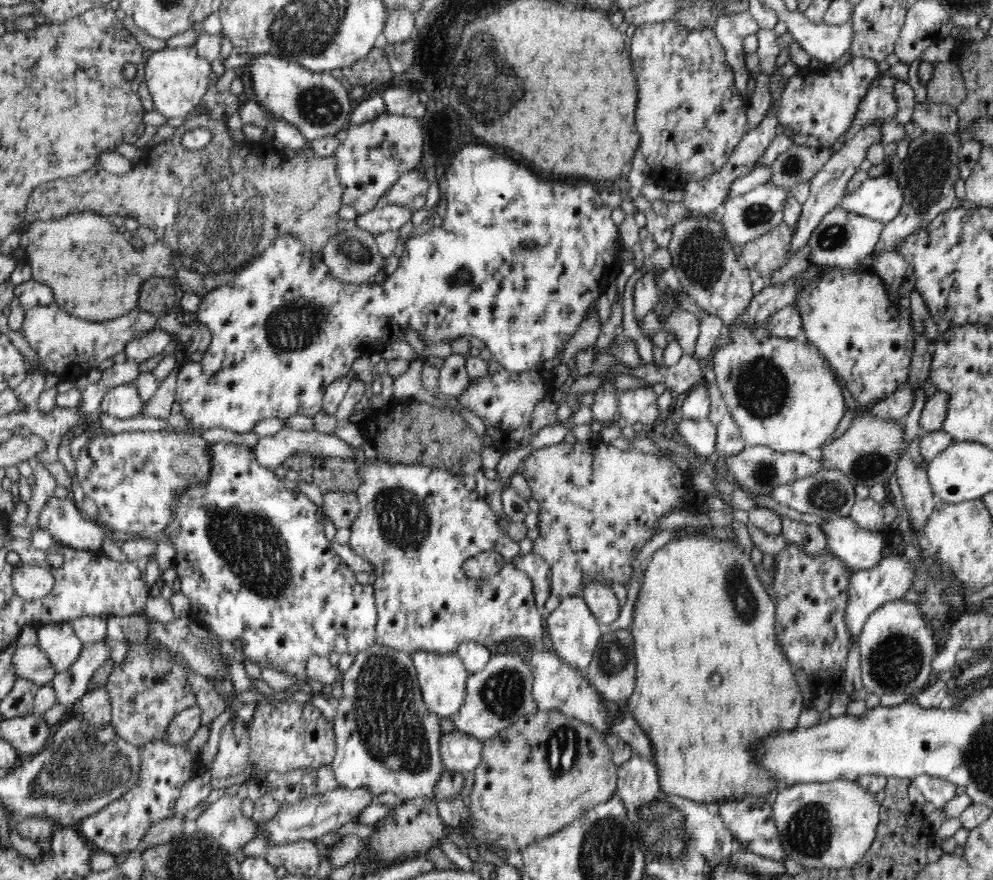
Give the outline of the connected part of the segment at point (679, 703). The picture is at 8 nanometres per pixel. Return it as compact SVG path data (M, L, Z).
M701 534L684 536L674 539L661 550L654 553L650 562L641 575L641 586L635 609L633 610L633 623L628 630L634 637L634 652L636 655L636 683L632 696L622 705L625 711L632 713L640 728L646 733L653 751L655 752L655 765L659 774L659 785L666 794L674 794L684 799L693 800L698 804L705 803L716 809L716 802L720 800L740 800L744 796L766 797L772 790L780 789L778 779L770 777L766 767L752 757L752 746L758 746L764 736L774 730L790 732L796 728L798 716L802 712L803 698L796 676L790 667L791 664L784 656L776 638L775 604L766 592L766 587L758 577L756 565L750 559L750 553L740 549L738 540L722 543L716 539L706 539Z

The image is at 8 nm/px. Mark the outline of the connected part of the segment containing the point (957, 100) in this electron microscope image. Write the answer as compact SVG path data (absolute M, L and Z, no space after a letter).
M936 61L932 64L935 66L934 73L926 84L928 99L936 104L958 107L966 98L965 82L960 69L952 61Z

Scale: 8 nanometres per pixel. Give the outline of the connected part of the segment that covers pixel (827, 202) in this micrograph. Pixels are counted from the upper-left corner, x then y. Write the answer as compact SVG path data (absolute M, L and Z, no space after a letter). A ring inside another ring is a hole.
M869 123L847 141L839 151L833 152L828 162L822 167L822 170L812 180L809 180L811 182L810 194L808 200L802 205L800 220L798 220L798 224L794 228L790 250L788 250L786 260L789 260L791 255L798 253L801 248L807 246L808 239L814 230L816 230L818 224L820 224L820 220L839 206L843 197L846 195L846 184L848 180L852 178L852 174L858 170L860 164L866 158L868 148L872 144L880 143L880 138L882 138L882 127L878 123Z

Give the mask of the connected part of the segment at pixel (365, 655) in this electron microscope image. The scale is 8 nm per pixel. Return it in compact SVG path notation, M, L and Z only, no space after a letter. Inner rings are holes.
M374 643L370 648L366 648L366 650L359 652L355 656L353 664L344 673L338 670L338 675L338 680L332 684L332 692L330 694L333 696L337 706L336 716L332 722L336 739L336 752L331 766L338 786L342 789L350 790L368 787L370 793L372 793L372 798L375 800L376 797L383 792L394 792L399 801L412 800L418 797L427 797L437 801L436 798L434 798L434 786L436 786L436 782L440 780L442 770L446 769L444 768L444 763L442 763L442 757L440 757L440 736L442 736L442 731L440 730L439 718L428 710L424 699L422 698L418 673L416 673L416 667L414 667L412 656L408 656L408 654L404 654L404 652L397 654L396 649L390 647L381 649L378 644Z

